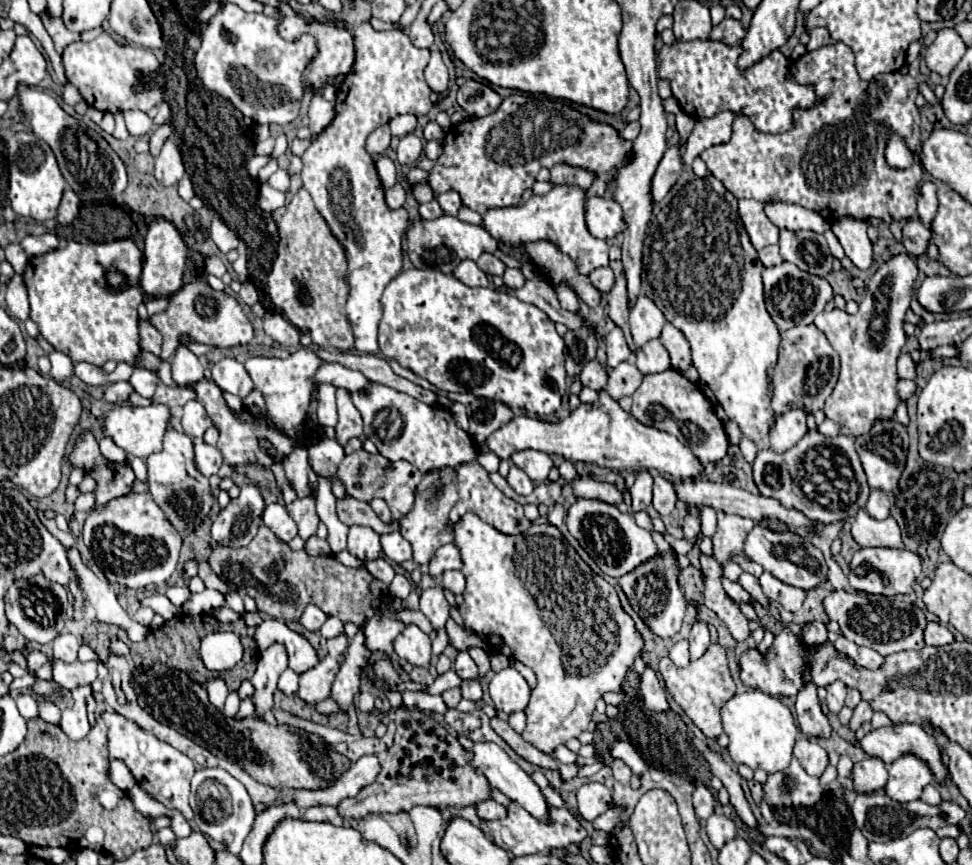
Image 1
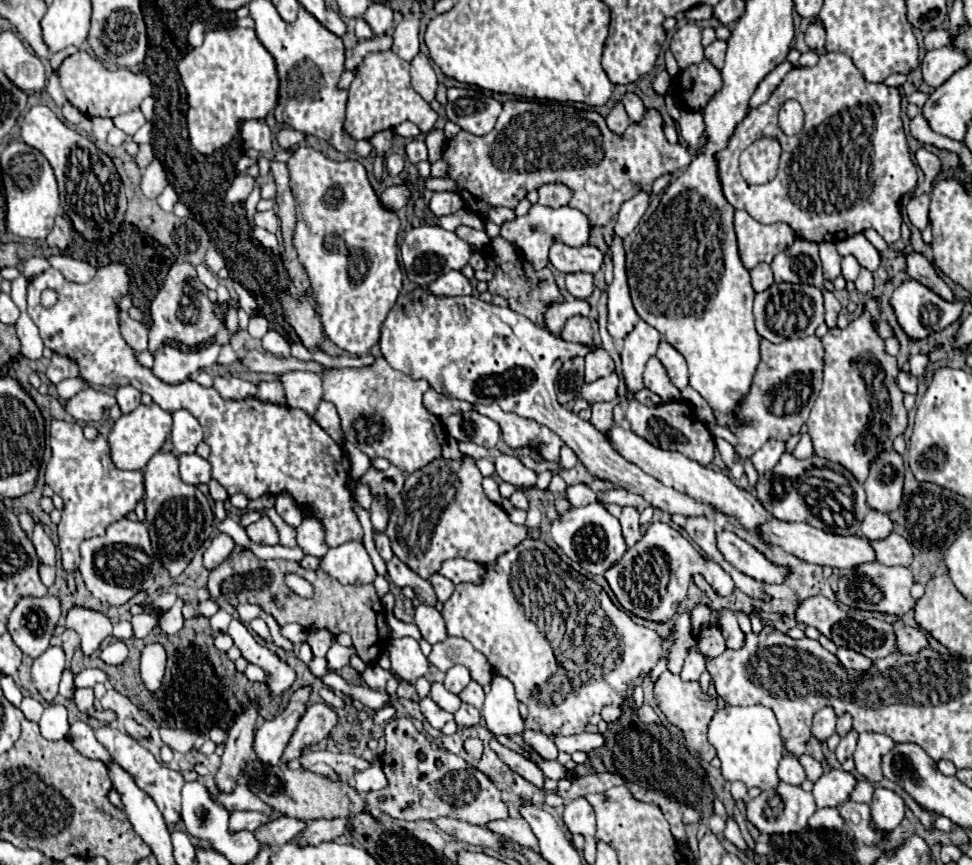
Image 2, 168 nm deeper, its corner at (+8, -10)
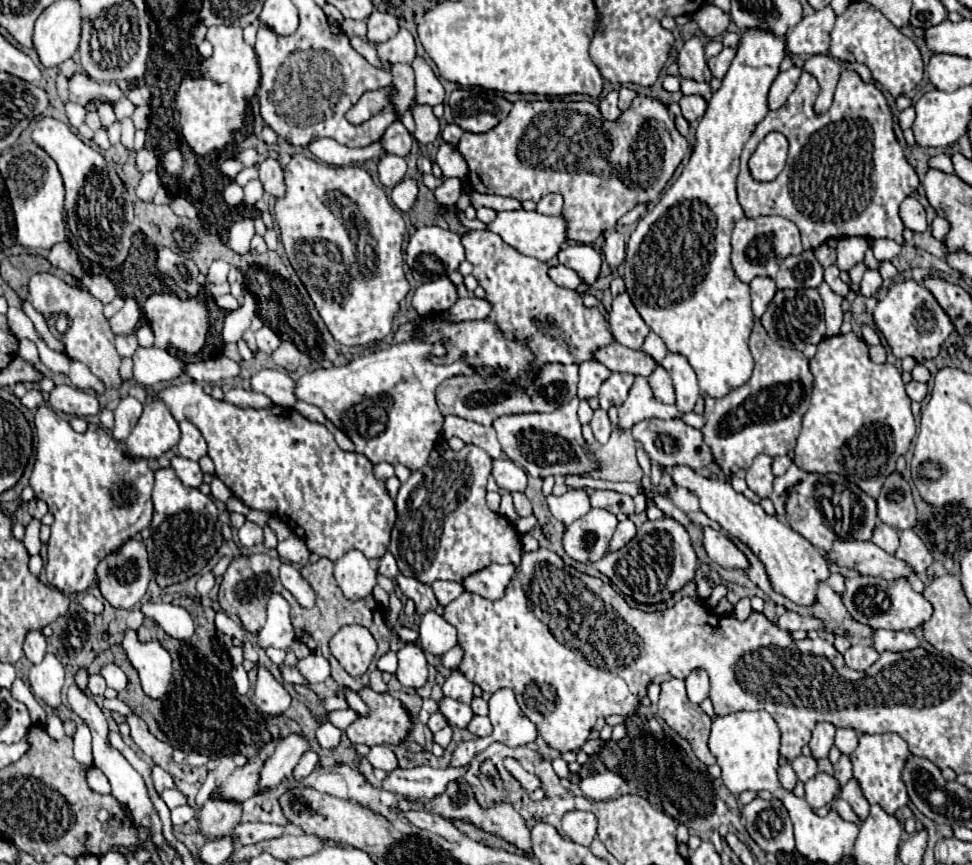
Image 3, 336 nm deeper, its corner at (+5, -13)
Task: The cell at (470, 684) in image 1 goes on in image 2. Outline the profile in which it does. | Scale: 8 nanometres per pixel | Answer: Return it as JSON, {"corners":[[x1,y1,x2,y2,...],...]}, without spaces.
{"corners":[[460,704,458,712,454,714,454,720,458,722,458,726,474,726,480,722,480,712,476,708,472,708,470,704]]}

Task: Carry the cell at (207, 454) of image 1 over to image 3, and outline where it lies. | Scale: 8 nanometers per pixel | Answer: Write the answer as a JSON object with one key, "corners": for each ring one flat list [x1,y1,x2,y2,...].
{"corners":[[177,455,177,457,171,459,171,467,173,467,173,471,177,473,177,477,179,477,187,487,199,487,199,485,201,485,203,473,201,473,199,463,189,461,189,459,183,459,183,457]]}

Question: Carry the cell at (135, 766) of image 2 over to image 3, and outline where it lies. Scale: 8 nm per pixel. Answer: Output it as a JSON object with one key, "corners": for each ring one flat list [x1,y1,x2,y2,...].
{"corners":[[153,767,153,783,155,783,155,789,161,793,165,787,175,787,175,783,173,783,173,777,165,771,165,769,161,769,161,767]]}

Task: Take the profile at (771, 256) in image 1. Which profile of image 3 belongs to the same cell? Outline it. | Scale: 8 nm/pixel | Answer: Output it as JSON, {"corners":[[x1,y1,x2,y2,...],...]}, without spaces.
{"corners":[[757,277,749,283,749,287,751,287,751,301,753,301,753,315,759,319,767,311,767,305,771,303,777,287,775,281,769,277]]}

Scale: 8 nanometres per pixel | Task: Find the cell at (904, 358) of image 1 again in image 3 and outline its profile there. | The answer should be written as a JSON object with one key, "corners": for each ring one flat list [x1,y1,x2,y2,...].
{"corners":[[911,381,905,389,907,389,907,395,913,401,923,401,925,395,927,395,927,385,925,383,919,383,919,381]]}

